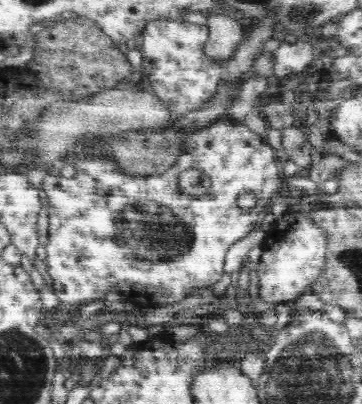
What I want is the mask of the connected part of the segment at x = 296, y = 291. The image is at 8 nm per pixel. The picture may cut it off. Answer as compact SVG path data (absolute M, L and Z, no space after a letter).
M293 209L287 215L283 215L281 219L275 220L272 231L263 241L261 258L256 269L259 278L259 299L265 303L279 304L299 300L301 295L310 292L310 285L325 267L326 239L326 233L299 210Z

